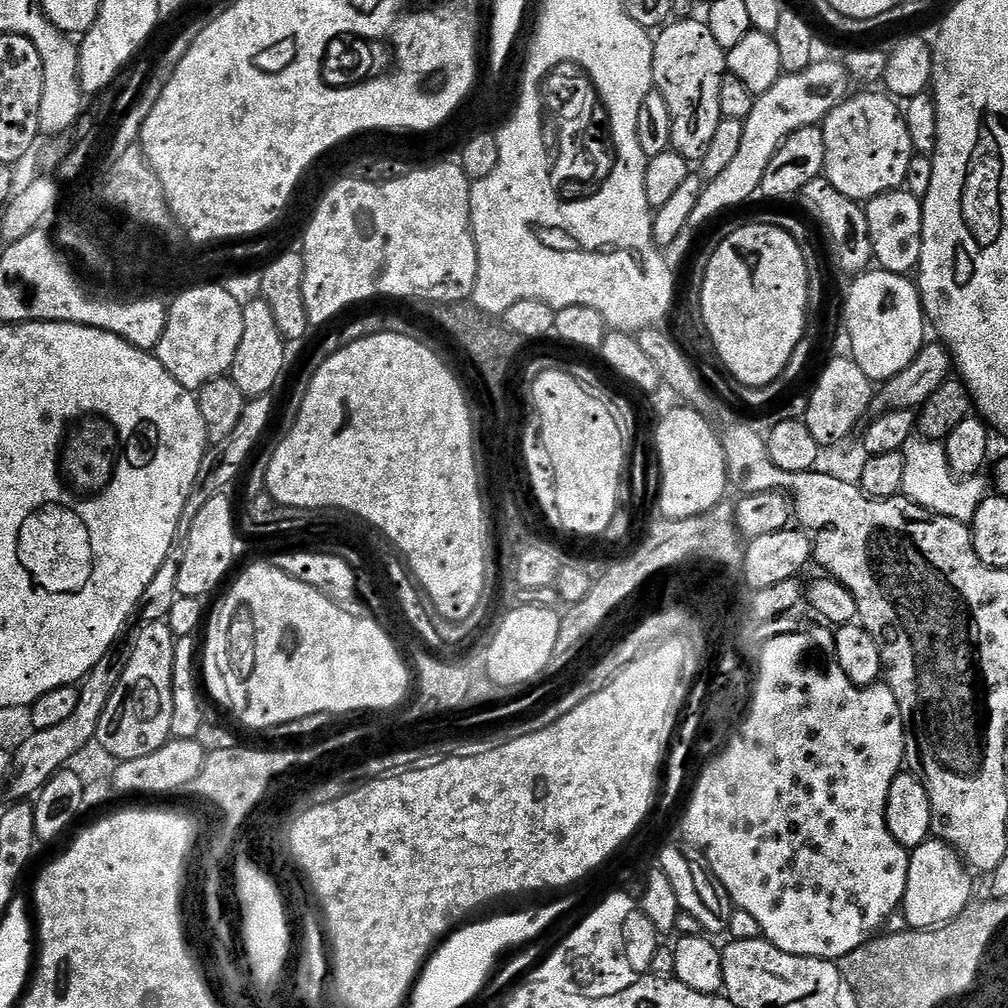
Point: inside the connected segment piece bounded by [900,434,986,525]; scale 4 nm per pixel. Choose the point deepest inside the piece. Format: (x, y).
(927, 480)

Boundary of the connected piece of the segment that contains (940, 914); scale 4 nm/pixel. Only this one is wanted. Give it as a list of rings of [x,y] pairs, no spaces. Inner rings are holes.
[[[929,838],[923,840],[917,848],[911,849],[908,857],[908,877],[906,894],[902,905],[902,916],[908,919],[907,927],[912,930],[942,928],[957,920],[973,903],[970,869],[952,847],[946,842]]]

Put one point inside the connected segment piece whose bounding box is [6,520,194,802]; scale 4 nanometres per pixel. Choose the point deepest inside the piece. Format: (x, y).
(43, 754)

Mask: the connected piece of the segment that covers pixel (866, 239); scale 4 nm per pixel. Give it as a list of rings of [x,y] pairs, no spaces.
[[[823,176],[814,178],[814,182],[806,182],[802,193],[802,201],[816,215],[820,228],[824,231],[824,244],[828,247],[828,256],[832,264],[848,278],[855,278],[873,267],[872,243],[870,242],[870,226],[866,226],[866,214],[857,201],[846,198],[846,194],[838,194],[834,186]]]

